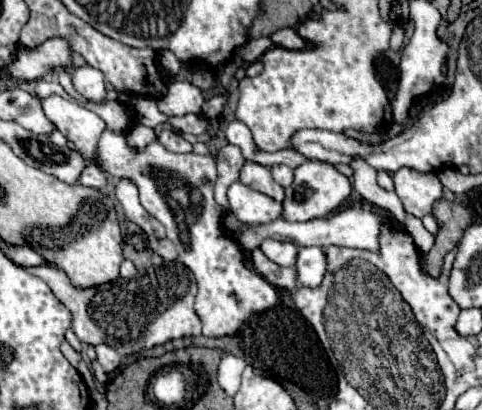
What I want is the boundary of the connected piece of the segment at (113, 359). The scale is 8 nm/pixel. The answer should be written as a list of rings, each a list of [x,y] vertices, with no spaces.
[[[99,344],[99,346],[95,346],[95,352],[97,352],[97,360],[99,360],[99,364],[103,366],[105,372],[111,374],[113,370],[119,368],[121,356],[117,354],[117,350],[113,350],[113,348],[107,346],[107,344]]]

